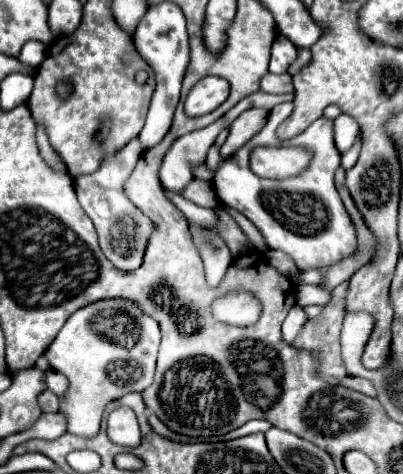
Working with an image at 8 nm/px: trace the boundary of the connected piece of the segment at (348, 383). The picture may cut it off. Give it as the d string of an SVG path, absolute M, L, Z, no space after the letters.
M346 376L346 378L340 380L340 384L346 386L346 388L350 388L350 390L356 390L356 392L362 392L362 394L366 394L366 396L376 398L376 388L374 388L374 384L372 384L370 380L366 380L366 378Z

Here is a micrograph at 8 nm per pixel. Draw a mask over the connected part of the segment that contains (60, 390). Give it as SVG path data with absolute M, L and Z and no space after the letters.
M48 370L46 372L46 382L48 382L48 390L54 392L56 396L64 396L64 392L68 390L68 378L56 370Z

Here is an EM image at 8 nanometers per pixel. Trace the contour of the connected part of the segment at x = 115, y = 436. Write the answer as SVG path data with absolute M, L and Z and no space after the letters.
M118 408L108 418L108 438L120 446L138 446L140 428L130 408Z

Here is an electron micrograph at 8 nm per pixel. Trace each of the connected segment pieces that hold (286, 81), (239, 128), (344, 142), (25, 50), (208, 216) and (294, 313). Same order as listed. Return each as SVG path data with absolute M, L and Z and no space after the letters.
M266 74L260 82L262 92L268 94L284 94L284 92L294 92L292 88L292 76L290 74Z
M250 108L242 112L230 126L230 134L220 148L220 160L226 160L228 156L232 156L232 152L242 148L252 136L256 136L264 128L266 118L268 112L262 108Z
M340 114L334 120L334 144L338 150L350 150L358 136L360 129L354 118Z
M29 40L23 46L18 60L24 65L38 67L46 58L46 51L44 44L36 40Z
M164 188L164 190L166 198L168 198L178 210L182 210L182 214L186 216L188 222L192 222L192 224L214 224L214 222L216 222L216 216L214 216L212 210L200 208L200 206L192 204L190 200L182 198L180 194L176 194L176 198L174 198L174 192L170 192L170 190L167 190L166 188Z
M294 306L290 312L288 312L288 316L286 316L286 320L284 320L284 324L282 324L282 334L284 334L284 340L288 342L288 344L292 344L294 342L294 338L298 336L298 332L302 330L302 326L306 324L306 314L304 314L304 310L300 308L300 306Z

